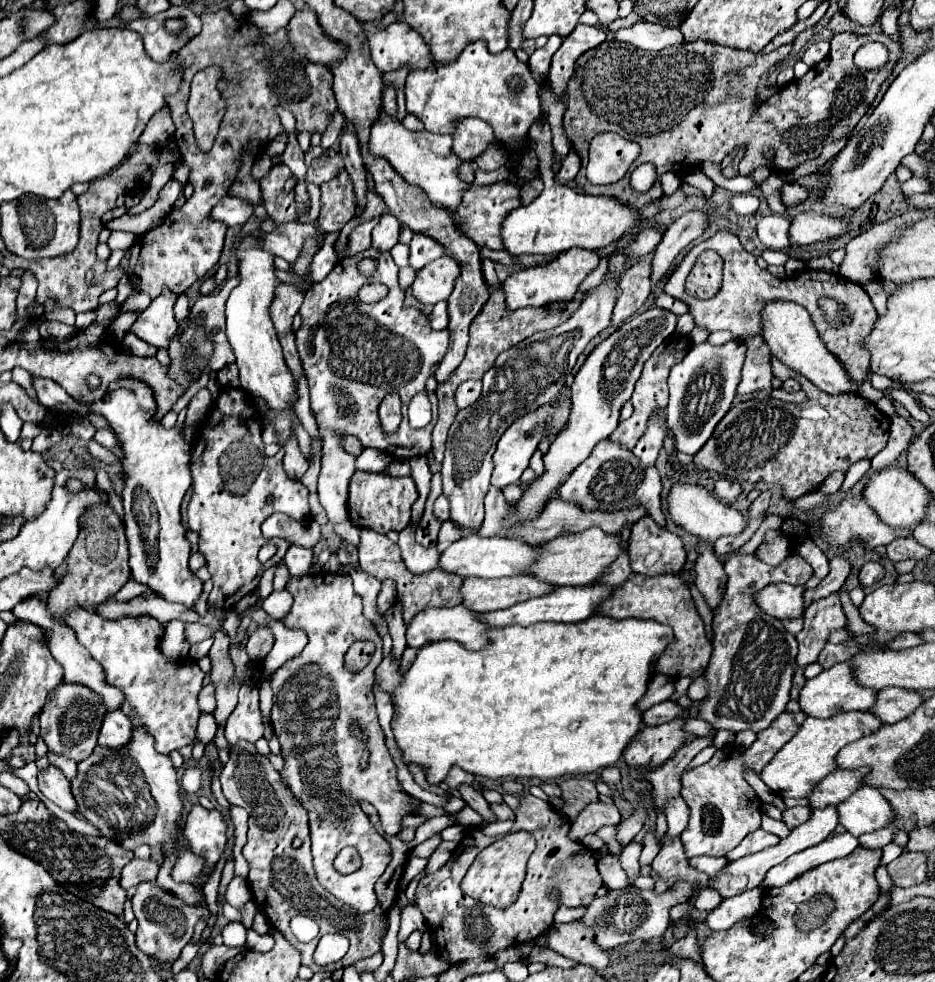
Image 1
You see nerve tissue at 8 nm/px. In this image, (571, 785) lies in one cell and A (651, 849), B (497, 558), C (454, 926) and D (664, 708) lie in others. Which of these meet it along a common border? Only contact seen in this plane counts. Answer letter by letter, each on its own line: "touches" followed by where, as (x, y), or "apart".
A: apart
B: apart
C: touches (563, 815)
D: apart

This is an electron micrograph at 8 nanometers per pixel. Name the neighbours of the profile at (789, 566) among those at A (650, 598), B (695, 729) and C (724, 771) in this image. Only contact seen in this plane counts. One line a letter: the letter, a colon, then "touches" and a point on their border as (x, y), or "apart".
A: touches (710, 656)
B: touches (704, 721)
C: touches (771, 723)

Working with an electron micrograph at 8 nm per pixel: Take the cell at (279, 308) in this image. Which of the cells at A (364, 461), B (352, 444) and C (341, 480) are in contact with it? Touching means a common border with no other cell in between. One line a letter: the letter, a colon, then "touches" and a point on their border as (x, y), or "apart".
A: apart
B: apart
C: touches (302, 302)

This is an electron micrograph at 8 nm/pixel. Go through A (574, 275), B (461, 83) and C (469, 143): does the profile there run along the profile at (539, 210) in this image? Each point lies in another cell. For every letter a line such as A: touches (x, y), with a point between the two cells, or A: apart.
A: touches (579, 248)
B: touches (530, 126)
C: apart

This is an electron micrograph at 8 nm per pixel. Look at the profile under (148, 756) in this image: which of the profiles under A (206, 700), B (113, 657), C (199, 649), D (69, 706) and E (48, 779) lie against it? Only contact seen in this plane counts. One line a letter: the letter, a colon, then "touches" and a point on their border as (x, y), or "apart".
A: apart
B: touches (152, 739)
C: apart
D: touches (89, 755)
E: touches (73, 797)

